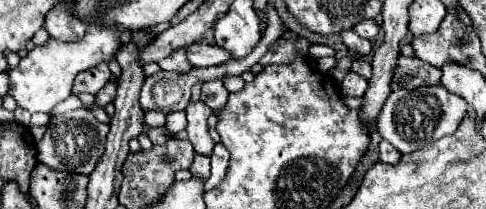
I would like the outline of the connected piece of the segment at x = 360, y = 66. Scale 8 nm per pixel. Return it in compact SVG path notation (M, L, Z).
M362 58L352 60L350 70L356 72L356 74L360 74L360 76L364 76L364 78L370 78L370 74L372 74L372 66L370 66L366 60L362 60Z

